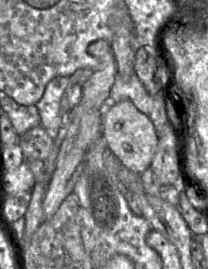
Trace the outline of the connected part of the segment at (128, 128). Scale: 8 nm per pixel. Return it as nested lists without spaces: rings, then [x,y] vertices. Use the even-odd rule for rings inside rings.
[[[130,100],[108,104],[102,114],[101,135],[110,152],[130,171],[141,174],[150,168],[158,137],[148,115],[140,112]]]

